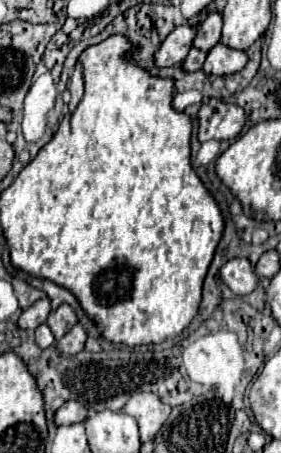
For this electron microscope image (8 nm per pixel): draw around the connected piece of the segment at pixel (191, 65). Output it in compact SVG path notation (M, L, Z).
M192 47L190 53L188 53L188 57L184 59L182 67L184 67L186 71L198 71L198 69L202 69L202 63L204 63L204 61L206 61L206 53L204 53L204 51L198 51L196 47Z

